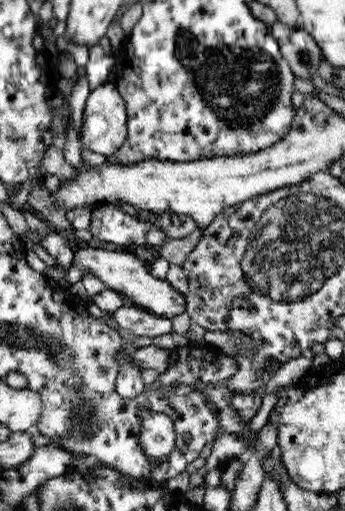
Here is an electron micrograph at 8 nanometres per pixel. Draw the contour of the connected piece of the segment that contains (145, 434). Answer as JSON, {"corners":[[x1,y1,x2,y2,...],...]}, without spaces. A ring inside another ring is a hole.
{"corners":[[150,409,140,411,139,440,143,455,151,465,159,465,175,451,175,426,170,416]]}

